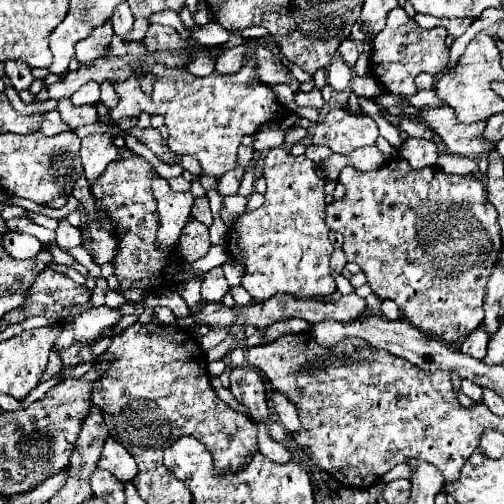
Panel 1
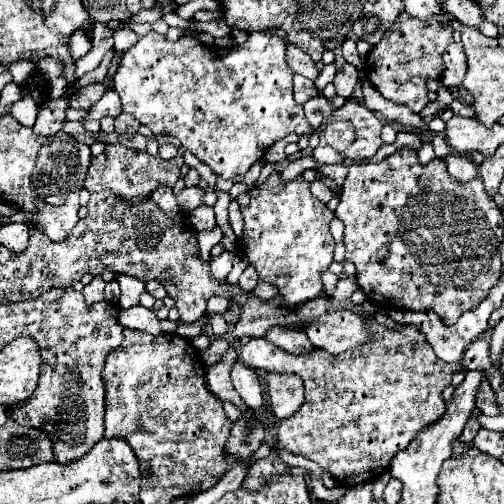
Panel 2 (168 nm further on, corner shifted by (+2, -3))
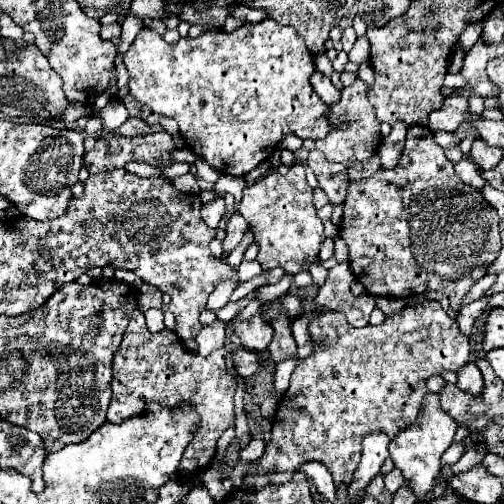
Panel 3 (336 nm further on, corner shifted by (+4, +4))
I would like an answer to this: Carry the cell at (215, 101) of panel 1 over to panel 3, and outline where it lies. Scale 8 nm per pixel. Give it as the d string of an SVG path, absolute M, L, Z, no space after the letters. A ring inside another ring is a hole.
M271 17L253 25L241 25L233 33L209 31L197 39L183 37L175 45L169 45L157 31L145 27L123 55L123 65L129 71L129 91L135 101L149 107L151 113L175 119L195 155L225 175L245 175L255 169L287 133L295 133L301 139L323 139L331 129L327 123L329 107L309 85L309 77L315 71L313 55L293 27L285 27Z

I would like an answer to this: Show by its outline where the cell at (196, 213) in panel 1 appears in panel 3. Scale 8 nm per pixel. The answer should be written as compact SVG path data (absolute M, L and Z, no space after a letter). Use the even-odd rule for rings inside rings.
M221 197L215 199L213 203L201 205L201 219L203 219L209 227L213 227L213 229L217 229L223 213L225 213L225 201L223 201Z

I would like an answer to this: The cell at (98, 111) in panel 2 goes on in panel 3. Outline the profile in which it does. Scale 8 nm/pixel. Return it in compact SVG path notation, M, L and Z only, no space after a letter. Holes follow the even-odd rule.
M117 57L114 63L117 72L117 99L123 99L123 97L129 93L129 74L123 65L123 60L121 57Z

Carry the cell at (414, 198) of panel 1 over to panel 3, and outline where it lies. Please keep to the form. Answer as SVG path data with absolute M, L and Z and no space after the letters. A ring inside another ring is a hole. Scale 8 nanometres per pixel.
M411 125L407 129L403 155L393 169L379 169L367 179L349 183L339 237L347 243L351 271L355 279L365 285L367 293L395 299L443 293L453 311L461 309L465 295L487 273L501 249L497 211L483 201L481 191L465 185L455 175L453 163L445 157L443 147L439 147L433 141L433 133L421 125Z

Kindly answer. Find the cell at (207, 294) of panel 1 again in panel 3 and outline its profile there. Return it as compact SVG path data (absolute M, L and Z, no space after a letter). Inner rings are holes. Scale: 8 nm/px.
M235 213L231 219L229 219L229 225L227 225L227 237L225 237L225 241L223 241L223 257L229 257L229 253L239 245L239 241L243 239L243 233L249 229L249 225L247 225L247 221L239 215L239 213Z

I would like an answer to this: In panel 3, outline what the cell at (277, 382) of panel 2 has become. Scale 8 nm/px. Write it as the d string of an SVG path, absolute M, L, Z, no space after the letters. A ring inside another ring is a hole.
M279 317L271 327L275 329L275 337L269 345L269 353L271 353L271 361L277 365L279 361L285 359L297 359L297 345L295 339L291 335L289 327L279 327L285 321L285 317Z

